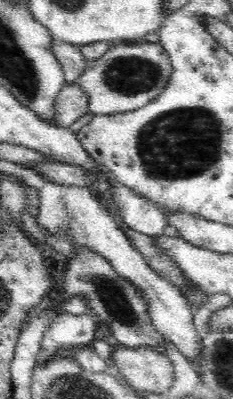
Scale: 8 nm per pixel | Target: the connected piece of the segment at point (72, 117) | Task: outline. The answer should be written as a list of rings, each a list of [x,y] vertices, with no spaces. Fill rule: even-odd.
[[[67,83],[57,94],[53,107],[55,125],[69,128],[88,112],[88,96],[74,83]]]

